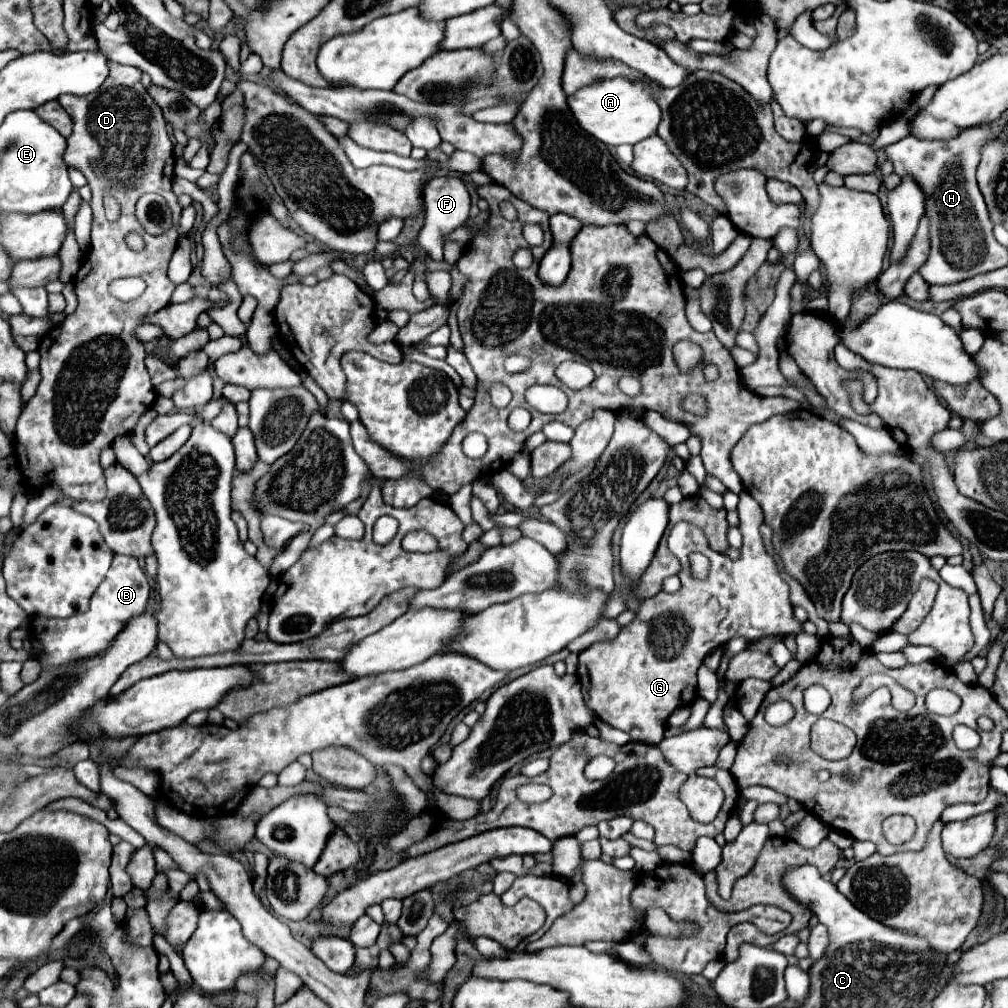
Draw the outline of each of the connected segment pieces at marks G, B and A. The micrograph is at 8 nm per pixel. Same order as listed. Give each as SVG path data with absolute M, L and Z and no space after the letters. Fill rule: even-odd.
M743 489L741 491L741 533L743 533L743 547L739 561L731 561L727 555L715 553L709 547L709 541L693 523L679 521L671 533L669 533L669 549L671 553L681 561L683 571L679 573L681 589L673 595L661 591L651 599L645 599L637 611L637 617L631 625L623 627L619 637L615 637L611 643L597 643L591 645L587 651L579 655L579 669L577 679L581 681L581 691L585 693L585 703L589 709L597 713L599 719L609 723L615 729L625 731L631 735L633 741L653 743L657 745L663 739L667 719L669 715L683 705L691 705L697 699L697 669L703 663L703 659L723 643L727 643L735 635L745 635L747 641L755 641L757 637L765 633L783 633L783 635L797 635L803 631L803 623L799 623L793 617L793 605L789 599L789 585L779 575L775 559L767 553L763 537L759 527L763 525L763 509L761 505ZM691 553L703 553L709 561L709 575L705 581L699 581L691 573L689 555Z
M115 555L111 569L107 571L107 577L103 579L103 583L97 587L97 591L91 597L89 611L67 617L67 619L53 619L53 617L43 617L43 615L31 619L29 623L31 637L37 639L43 649L43 655L39 659L43 671L51 671L65 663L95 657L107 651L113 639L129 623L129 619L145 611L149 593L151 593L151 585L145 571L139 567L139 561L129 555Z
M613 77L607 81L597 81L587 85L585 89L579 89L575 95L571 95L569 107L573 109L573 115L577 117L577 123L593 137L603 141L605 145L635 145L649 135L657 133L657 125L661 121L661 109L655 99L655 85L633 81L627 77Z

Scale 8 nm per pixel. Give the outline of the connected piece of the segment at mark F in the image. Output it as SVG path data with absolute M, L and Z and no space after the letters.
M437 175L437 177L431 177L423 187L423 205L425 205L425 225L419 233L419 247L433 261L441 261L443 259L445 237L469 219L469 207L471 207L469 191L459 177Z

